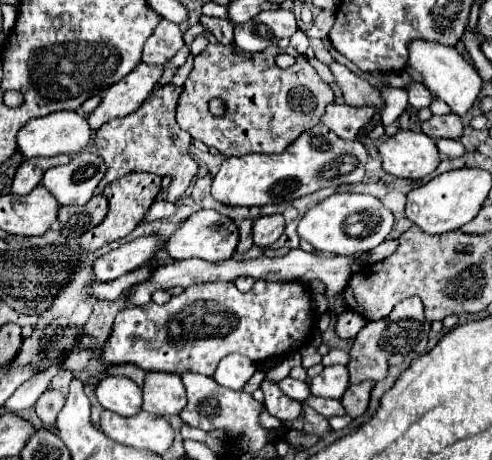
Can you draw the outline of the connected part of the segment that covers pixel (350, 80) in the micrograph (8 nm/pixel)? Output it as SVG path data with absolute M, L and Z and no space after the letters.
M330 63L330 69L336 77L336 85L342 89L342 95L344 95L344 101L348 105L354 105L354 107L362 107L362 105L372 105L376 109L384 109L384 99L380 95L378 89L374 89L364 77L352 73L346 65L340 65L340 63Z

